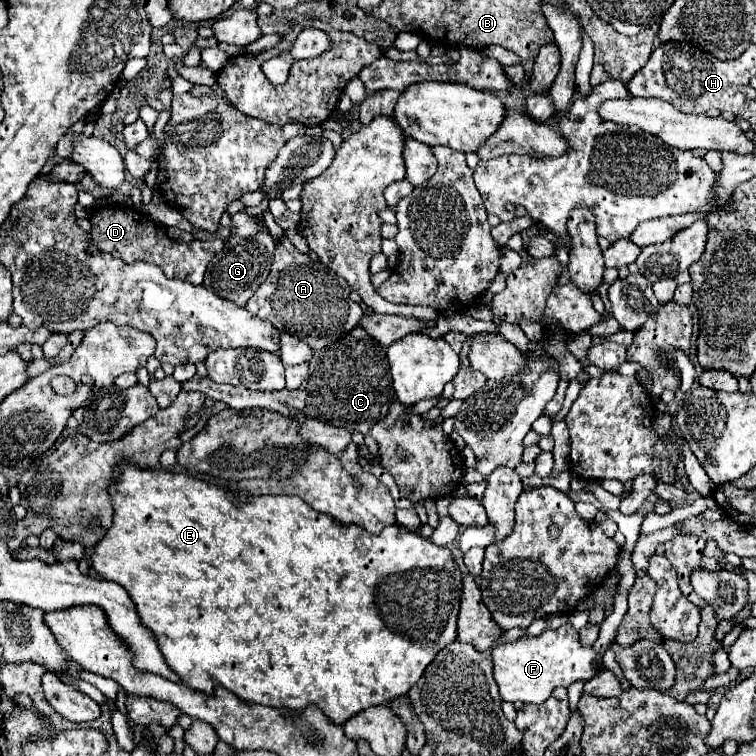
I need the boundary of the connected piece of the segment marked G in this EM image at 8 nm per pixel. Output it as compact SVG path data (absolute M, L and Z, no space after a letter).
M268 231L256 233L254 237L230 237L224 249L216 253L214 259L210 261L208 271L204 275L204 287L210 289L212 293L218 293L218 297L224 297L244 307L248 299L256 293L256 289L266 281L274 259L274 247L276 243Z

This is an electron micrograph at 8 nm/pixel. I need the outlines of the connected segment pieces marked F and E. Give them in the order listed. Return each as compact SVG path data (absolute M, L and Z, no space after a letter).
M570 623L562 625L560 629L548 629L538 637L522 637L514 643L498 645L492 651L492 661L494 661L494 679L500 687L500 697L510 703L520 701L520 703L536 703L536 705L546 701L556 687L570 687L574 681L590 681L596 673L604 669L602 657L592 647L582 647L578 639L578 631Z
M132 465L122 469L122 477L110 489L110 497L114 503L114 523L104 539L96 545L92 567L102 579L110 579L128 591L130 599L136 603L142 623L154 633L170 669L196 691L214 695L216 687L224 687L244 701L270 707L304 709L308 705L318 705L326 717L330 717L330 721L342 725L372 705L382 705L404 697L422 677L424 669L434 661L438 651L456 641L456 619L462 599L462 571L456 565L450 549L438 547L404 527L390 525L380 535L372 535L362 531L358 525L342 525L330 515L314 511L296 495L260 495L250 497L248 503L240 505L230 491L214 483L200 481L186 473L136 469Z

